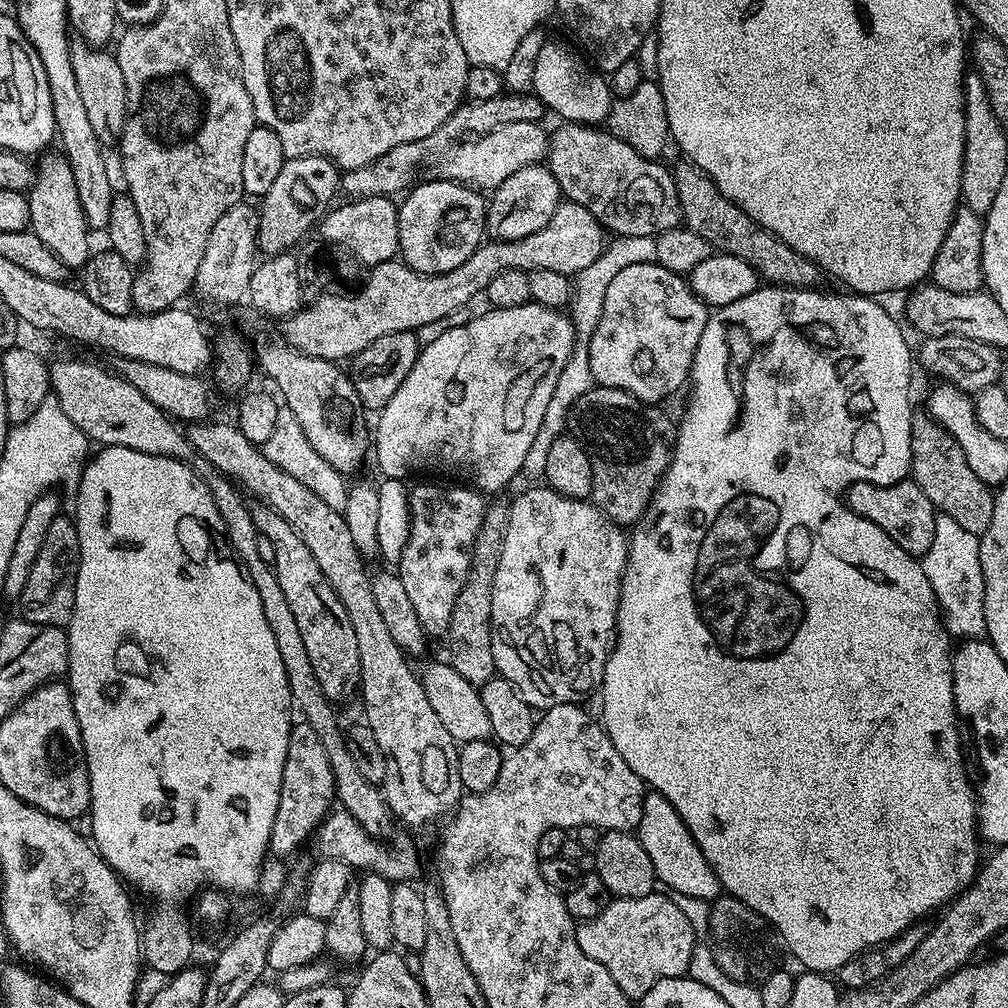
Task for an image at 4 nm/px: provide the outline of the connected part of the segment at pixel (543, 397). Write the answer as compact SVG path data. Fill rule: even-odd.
M538 303L523 304L513 308L489 307L488 312L481 316L476 316L473 320L468 320L465 324L453 323L439 338L434 338L434 342L421 347L418 358L414 362L414 370L406 374L406 382L394 390L394 398L386 402L386 406L379 409L380 416L374 420L374 456L376 452L376 464L380 467L380 472L388 480L404 480L415 468L433 468L440 472L445 468L448 472L457 472L460 476L465 476L467 483L481 494L488 492L500 492L512 479L523 473L526 454L530 446L534 446L534 438L538 434L538 426L542 426L542 418L546 414L546 406L550 406L550 394L554 394L554 386L558 386L558 374L562 374L562 368L570 358L573 349L576 348L578 337L576 328L572 325L571 315L555 308L547 308Z

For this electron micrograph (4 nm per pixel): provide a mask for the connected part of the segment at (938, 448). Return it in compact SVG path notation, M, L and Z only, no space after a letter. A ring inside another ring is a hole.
M928 422L924 429L912 434L912 471L911 479L930 498L937 513L954 518L958 526L970 530L970 534L980 536L990 526L990 518L994 518L994 492L987 484L983 484L970 470L970 462L966 462L966 454L962 454L962 446L950 433L944 431L939 424Z

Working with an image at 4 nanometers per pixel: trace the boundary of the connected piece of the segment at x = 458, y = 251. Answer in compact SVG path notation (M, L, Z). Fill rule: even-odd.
M435 179L429 184L417 183L398 204L399 255L415 272L431 276L462 266L486 236L485 197L469 185Z

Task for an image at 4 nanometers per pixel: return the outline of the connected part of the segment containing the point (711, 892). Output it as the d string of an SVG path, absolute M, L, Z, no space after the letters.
M649 791L645 795L638 835L642 850L650 854L650 863L654 866L657 881L663 887L665 884L669 893L686 894L686 898L702 898L709 902L721 895L720 879L710 862L706 862L706 854L698 850L698 842L694 842L686 822L682 822L678 810L674 810L674 806L670 806L670 802L666 802L660 792Z

